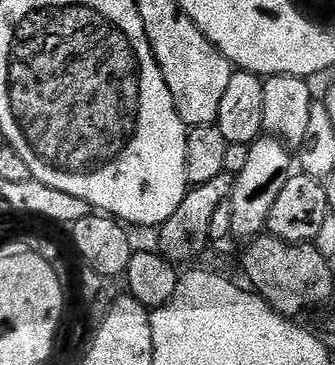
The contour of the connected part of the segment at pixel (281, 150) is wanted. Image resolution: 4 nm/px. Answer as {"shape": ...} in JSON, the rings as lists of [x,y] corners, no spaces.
{"shape":[[[259,137],[250,144],[248,162],[244,164],[244,169],[240,169],[240,173],[234,176],[234,191],[228,200],[232,209],[230,233],[235,240],[256,239],[266,231],[268,209],[272,209],[280,189],[284,189],[292,174],[290,155],[292,155],[291,148],[273,137]]]}

